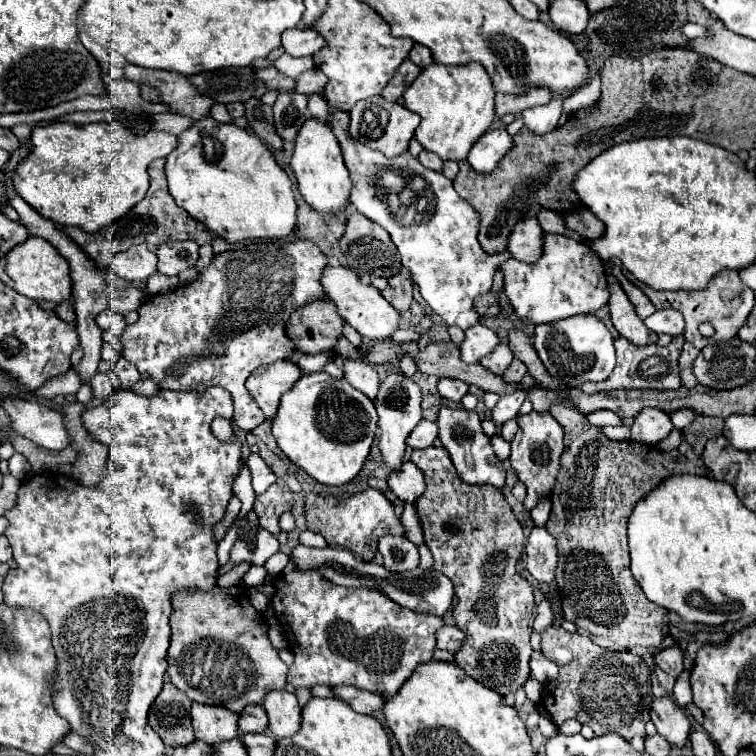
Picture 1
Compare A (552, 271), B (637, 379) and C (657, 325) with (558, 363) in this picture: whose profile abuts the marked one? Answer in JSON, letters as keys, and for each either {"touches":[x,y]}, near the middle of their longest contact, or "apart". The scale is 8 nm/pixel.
{"A":{"touches":[564,318]},"B":{"touches":[610,373]},"C":"apart"}

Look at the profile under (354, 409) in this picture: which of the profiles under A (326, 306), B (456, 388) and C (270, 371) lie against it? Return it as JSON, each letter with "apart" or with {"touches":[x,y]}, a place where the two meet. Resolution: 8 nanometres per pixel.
{"A":"apart","B":"apart","C":{"touches":[284,394]}}

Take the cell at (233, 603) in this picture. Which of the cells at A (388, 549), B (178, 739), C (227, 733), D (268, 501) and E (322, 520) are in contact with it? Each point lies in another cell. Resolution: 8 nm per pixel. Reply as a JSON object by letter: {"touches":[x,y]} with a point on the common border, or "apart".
{"A":"apart","B":{"touches":[180,690]},"C":{"touches":[215,705]},"D":"apart","E":"apart"}

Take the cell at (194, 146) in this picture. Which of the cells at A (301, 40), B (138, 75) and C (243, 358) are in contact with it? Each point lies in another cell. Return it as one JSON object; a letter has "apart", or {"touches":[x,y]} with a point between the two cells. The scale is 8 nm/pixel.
{"A":"apart","B":{"touches":[201,118]},"C":{"touches":[261,240]}}

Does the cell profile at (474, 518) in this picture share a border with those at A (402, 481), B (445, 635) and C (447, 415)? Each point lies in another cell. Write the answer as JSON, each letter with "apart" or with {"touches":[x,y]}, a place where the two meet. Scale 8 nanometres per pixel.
{"A":{"touches":[424,479]},"B":{"touches":[463,635]},"C":{"touches":[462,479]}}

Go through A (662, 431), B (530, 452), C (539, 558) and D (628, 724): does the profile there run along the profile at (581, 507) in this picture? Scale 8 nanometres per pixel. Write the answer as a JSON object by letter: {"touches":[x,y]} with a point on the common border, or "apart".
{"A":{"touches":[643,443]},"B":{"touches":[563,449]},"C":{"touches":[556,551]},"D":{"touches":[584,632]}}

